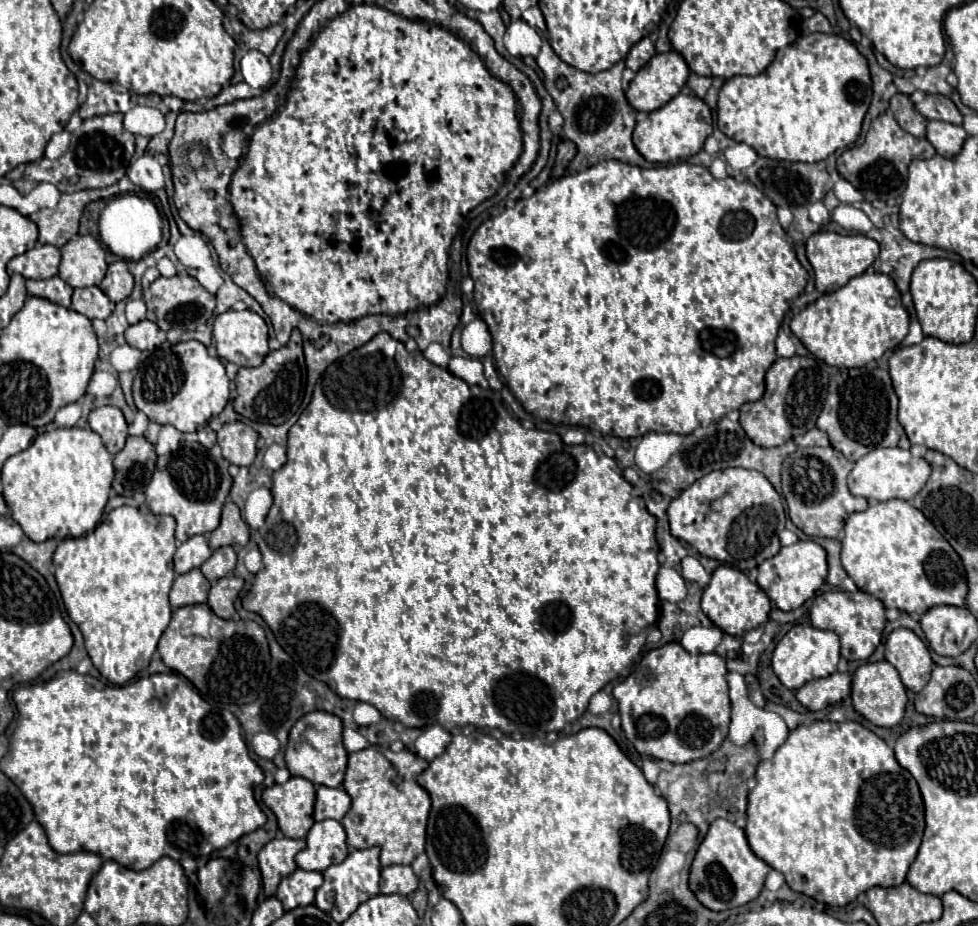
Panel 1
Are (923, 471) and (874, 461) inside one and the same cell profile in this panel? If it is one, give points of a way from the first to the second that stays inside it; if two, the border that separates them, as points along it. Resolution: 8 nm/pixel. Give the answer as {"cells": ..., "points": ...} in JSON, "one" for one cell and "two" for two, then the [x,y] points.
{"cells":"one","points":[[888,465],[875,455]]}

